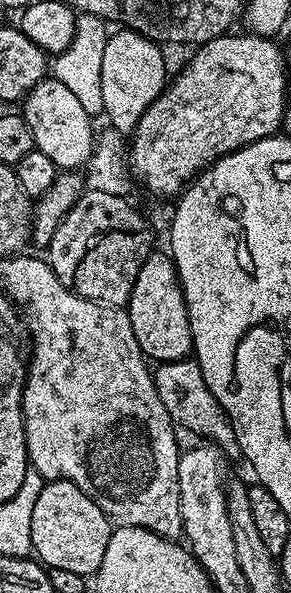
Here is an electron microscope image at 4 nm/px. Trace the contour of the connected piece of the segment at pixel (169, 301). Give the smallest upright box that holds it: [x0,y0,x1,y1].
[125,251,192,361]

